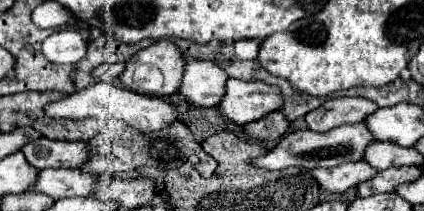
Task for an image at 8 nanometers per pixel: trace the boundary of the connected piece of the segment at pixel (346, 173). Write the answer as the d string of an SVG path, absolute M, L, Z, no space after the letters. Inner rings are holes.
M364 161L358 163L344 163L342 167L334 169L314 169L310 175L318 181L318 185L328 193L344 193L350 187L356 187L358 183L374 177L378 171L370 167Z

